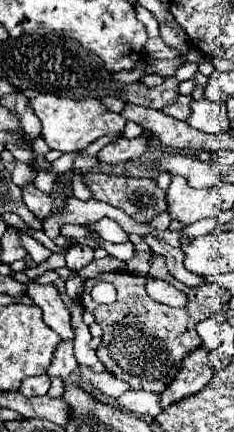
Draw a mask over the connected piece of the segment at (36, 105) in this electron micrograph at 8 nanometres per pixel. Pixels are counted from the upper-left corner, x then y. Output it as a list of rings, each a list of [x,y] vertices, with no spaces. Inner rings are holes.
[[[40,94],[32,98],[28,104],[42,122],[44,142],[52,150],[60,150],[60,152],[80,152],[100,136],[106,136],[112,132],[124,132],[124,126],[126,126],[126,118],[110,112],[100,100],[94,100],[94,98],[72,100],[72,98],[60,98],[54,94]]]

